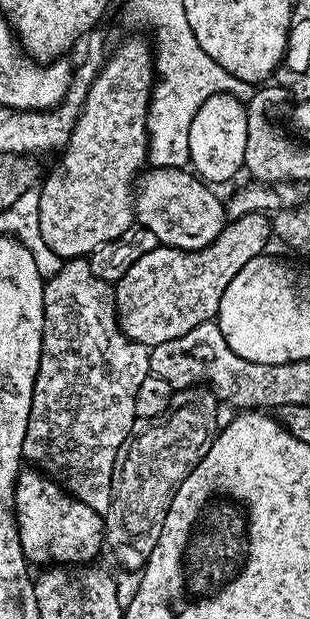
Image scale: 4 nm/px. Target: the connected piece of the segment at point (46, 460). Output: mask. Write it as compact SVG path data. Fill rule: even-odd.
M86 258L68 259L63 268L55 276L46 280L43 289L43 340L41 341L41 361L37 369L37 377L33 385L33 401L29 409L29 425L25 429L25 445L23 446L24 460L32 468L38 469L44 475L52 478L74 499L79 499L89 509L93 509L101 516L106 516L111 500L111 478L113 465L119 452L119 447L131 436L137 426L135 402L137 389L141 389L141 381L145 381L151 374L151 353L144 343L133 343L119 328L119 320L115 314L115 288L105 280L99 279L93 273L90 262Z

